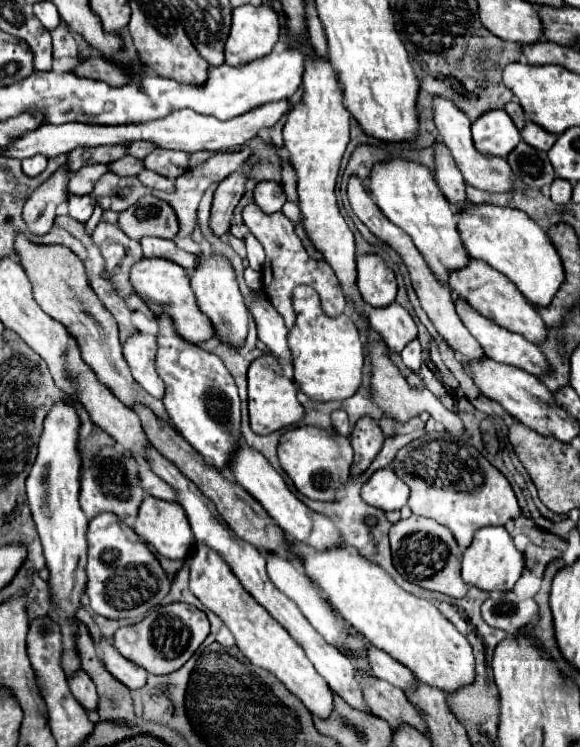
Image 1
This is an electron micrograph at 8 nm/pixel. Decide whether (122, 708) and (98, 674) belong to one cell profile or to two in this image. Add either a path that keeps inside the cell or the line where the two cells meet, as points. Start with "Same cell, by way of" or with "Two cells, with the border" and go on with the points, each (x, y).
Same cell, by way of (115, 691)

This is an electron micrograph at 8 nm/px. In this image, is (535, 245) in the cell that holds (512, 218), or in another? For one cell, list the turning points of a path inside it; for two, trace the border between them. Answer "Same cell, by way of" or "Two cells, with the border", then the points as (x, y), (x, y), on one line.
Same cell, by way of (526, 232)

